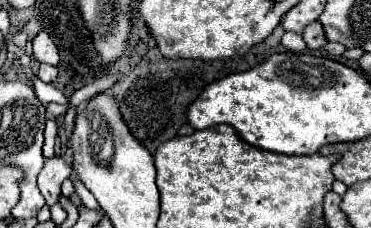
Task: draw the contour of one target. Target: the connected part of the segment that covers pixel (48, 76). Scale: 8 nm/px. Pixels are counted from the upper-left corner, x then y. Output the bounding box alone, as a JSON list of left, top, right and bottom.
[37,64,57,84]

